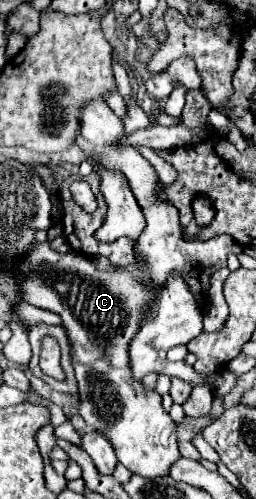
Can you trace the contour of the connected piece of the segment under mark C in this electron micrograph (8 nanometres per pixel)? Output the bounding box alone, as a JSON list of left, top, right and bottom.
[16,100,240,478]

